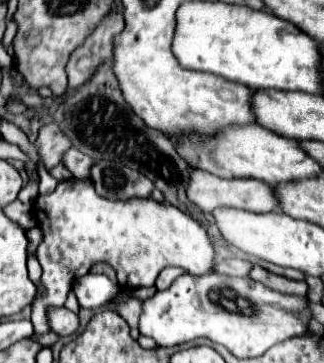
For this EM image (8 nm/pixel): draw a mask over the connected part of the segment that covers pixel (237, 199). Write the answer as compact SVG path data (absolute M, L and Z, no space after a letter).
M193 170L189 184L187 184L187 198L203 212L213 212L217 206L241 208L241 210L249 210L249 212L275 212L277 210L273 186L269 186L261 180L225 180L225 178L213 176L205 170Z

